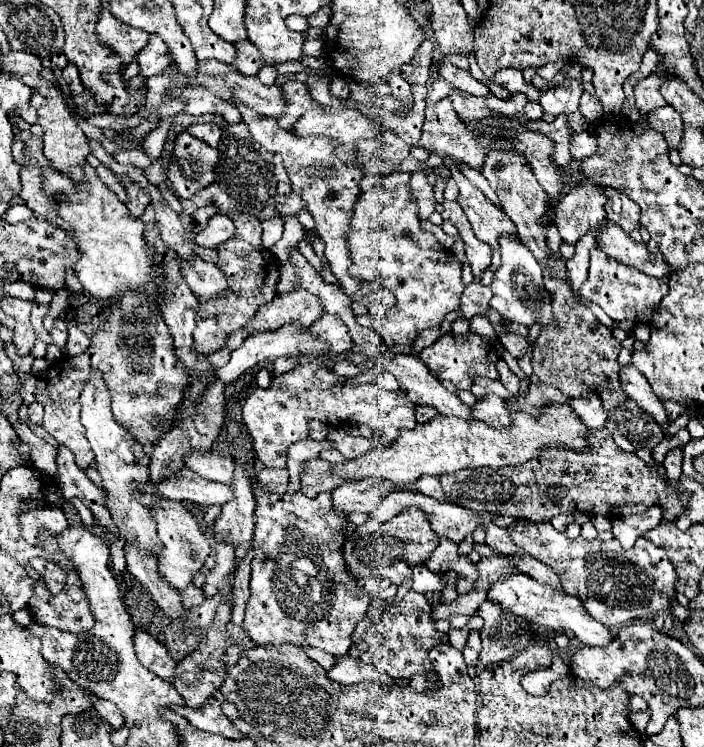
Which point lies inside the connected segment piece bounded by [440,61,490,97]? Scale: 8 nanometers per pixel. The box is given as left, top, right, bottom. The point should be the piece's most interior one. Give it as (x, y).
(462, 80)

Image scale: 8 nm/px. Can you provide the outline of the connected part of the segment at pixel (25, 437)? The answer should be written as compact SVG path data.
M24 423L16 425L16 433L18 433L18 437L20 437L22 441L26 441L26 443L32 447L34 465L36 465L40 471L44 471L46 475L54 477L54 475L56 475L56 461L54 461L54 459L56 459L56 451L54 451L54 447L48 445L42 437L34 435L34 433L28 429L28 425L24 425Z

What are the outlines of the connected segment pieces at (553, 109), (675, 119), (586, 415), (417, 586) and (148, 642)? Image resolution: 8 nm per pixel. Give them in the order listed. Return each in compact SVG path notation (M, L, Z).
M566 79L564 83L552 87L544 95L540 95L540 105L544 111L558 115L570 115L576 113L580 107L580 97L584 93L584 87L578 79Z
M670 105L652 111L648 115L648 123L652 129L656 129L664 135L664 139L668 141L670 147L676 147L682 141L684 123L682 123L682 117Z
M590 393L580 399L570 399L570 407L580 415L580 419L588 425L588 429L606 427L606 411L602 407L602 399L598 393Z
M416 565L412 579L414 579L412 589L420 593L426 593L432 589L438 589L438 591L444 589L444 573L434 573L426 565Z
M136 633L134 635L134 645L136 645L136 655L138 661L152 673L156 673L158 677L162 677L164 681L172 683L174 681L174 669L176 663L170 657L168 649L158 643L154 637L150 637L148 633Z

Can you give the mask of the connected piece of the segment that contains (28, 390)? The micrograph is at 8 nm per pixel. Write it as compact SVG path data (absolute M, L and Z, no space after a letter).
M20 375L20 381L22 381L22 399L26 405L34 403L34 383L36 379L32 375Z

